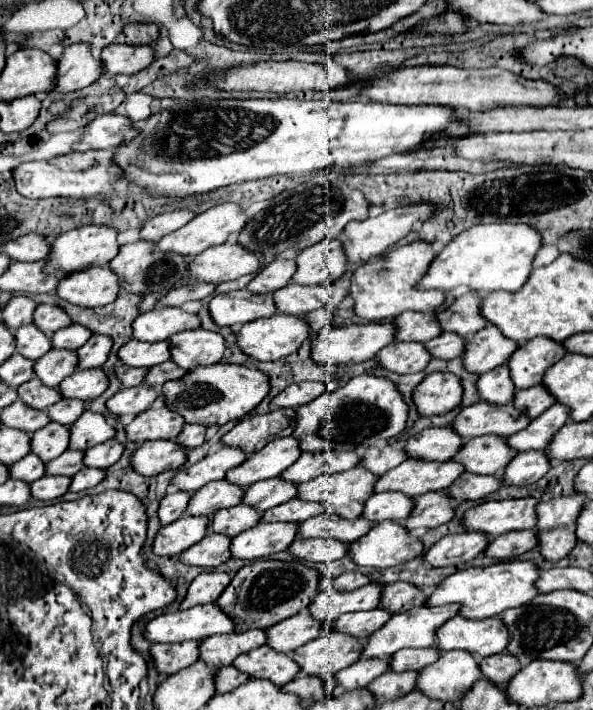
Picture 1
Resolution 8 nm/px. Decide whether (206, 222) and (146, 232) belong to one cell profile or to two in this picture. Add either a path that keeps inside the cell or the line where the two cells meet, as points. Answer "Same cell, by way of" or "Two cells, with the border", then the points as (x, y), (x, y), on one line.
Two cells, with the border (154, 244), (169, 235), (169, 233), (182, 229), (191, 219), (196, 217), (196, 214)

